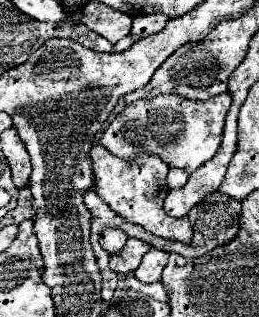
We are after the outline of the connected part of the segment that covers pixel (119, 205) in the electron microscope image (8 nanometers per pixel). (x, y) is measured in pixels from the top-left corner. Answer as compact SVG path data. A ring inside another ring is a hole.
M95 143L89 151L89 159L93 165L93 177L95 177L95 193L123 219L137 223L151 231L153 235L175 239L181 243L189 243L193 229L189 225L189 219L171 219L163 211L163 201L169 193L167 187L167 171L169 167L155 155L139 155L135 163L127 163L123 159L113 157L103 145Z

